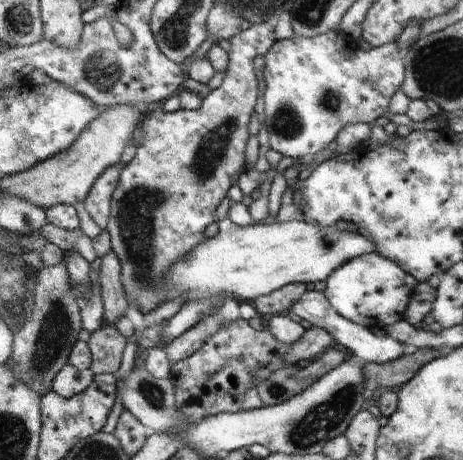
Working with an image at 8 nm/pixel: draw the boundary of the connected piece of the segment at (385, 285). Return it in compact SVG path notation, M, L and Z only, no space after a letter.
M373 252L343 262L325 281L324 295L335 312L345 320L368 328L372 325L386 328L404 318L416 281L395 262Z

